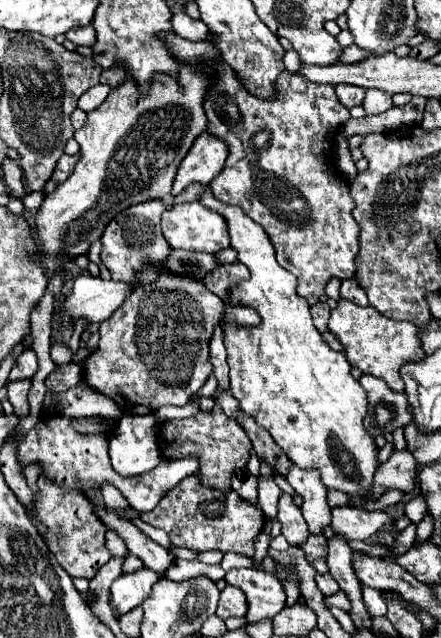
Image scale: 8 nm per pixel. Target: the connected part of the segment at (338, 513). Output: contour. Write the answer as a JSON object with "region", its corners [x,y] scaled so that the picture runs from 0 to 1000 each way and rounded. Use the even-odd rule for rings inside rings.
{"region":[[[776,793],[753,799],[753,831],[776,834],[789,846],[830,846],[848,840],[866,824],[893,815],[866,799],[816,799],[803,793]]]}

